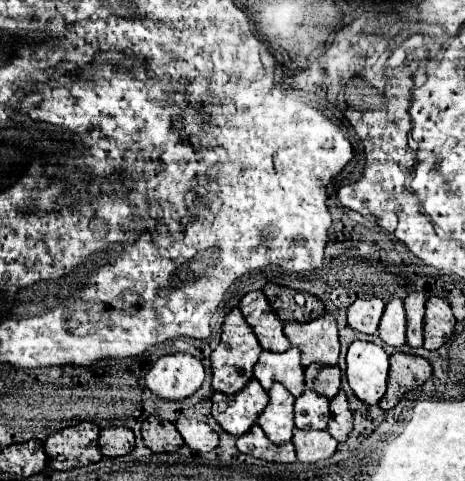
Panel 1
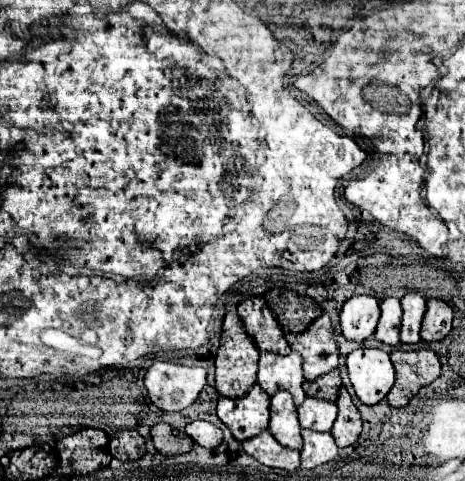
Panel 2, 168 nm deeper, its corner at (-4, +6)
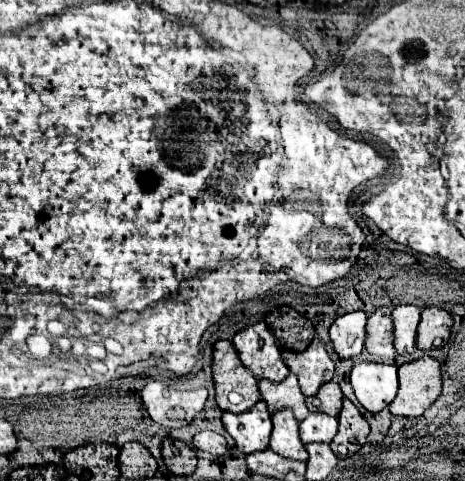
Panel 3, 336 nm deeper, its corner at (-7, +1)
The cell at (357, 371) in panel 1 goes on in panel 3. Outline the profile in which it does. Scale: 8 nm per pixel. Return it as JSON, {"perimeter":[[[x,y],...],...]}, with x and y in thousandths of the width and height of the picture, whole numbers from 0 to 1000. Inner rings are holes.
{"perimeter":[[[768,753],[755,769],[755,802],[785,852],[819,857],[854,819],[854,761],[824,753]]]}

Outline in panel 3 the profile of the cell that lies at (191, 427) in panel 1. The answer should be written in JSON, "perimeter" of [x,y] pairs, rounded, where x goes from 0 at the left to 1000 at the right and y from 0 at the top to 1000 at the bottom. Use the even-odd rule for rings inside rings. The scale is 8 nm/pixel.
{"perimeter":[[[441,894],[441,898],[419,902],[415,927],[419,927],[424,936],[441,936],[441,940],[454,940],[454,944],[467,944],[467,948],[484,944],[484,936],[488,936],[484,911],[480,911],[475,902],[458,898],[458,894]]]}

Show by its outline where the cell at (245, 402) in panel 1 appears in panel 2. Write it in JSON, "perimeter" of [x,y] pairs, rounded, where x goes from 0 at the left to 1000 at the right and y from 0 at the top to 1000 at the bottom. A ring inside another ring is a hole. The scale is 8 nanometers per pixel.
{"perimeter":[[[546,800],[533,821],[516,830],[473,825],[469,834],[469,867],[512,917],[542,913],[576,892],[576,863],[581,825],[559,800]]]}

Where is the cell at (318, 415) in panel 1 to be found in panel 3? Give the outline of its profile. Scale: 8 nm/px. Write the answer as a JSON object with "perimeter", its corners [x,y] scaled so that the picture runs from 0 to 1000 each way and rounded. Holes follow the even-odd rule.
{"perimeter":[[[669,857],[656,873],[643,877],[647,915],[656,923],[665,919],[712,919],[725,902],[725,869],[695,861],[695,857]]]}

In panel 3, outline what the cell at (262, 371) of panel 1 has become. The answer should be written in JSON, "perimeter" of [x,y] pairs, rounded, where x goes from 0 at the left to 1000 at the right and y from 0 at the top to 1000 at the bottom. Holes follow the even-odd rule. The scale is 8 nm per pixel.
{"perimeter":[[[622,778],[604,794],[557,790],[557,815],[561,815],[561,827],[574,836],[578,857],[596,857],[604,848],[626,848],[634,857],[639,873],[652,873],[665,861],[665,852],[656,844],[656,823],[643,807],[634,778]]]}

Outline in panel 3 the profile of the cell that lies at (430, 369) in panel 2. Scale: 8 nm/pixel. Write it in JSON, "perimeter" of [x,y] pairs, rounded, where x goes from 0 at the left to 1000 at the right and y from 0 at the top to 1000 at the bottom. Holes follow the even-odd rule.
{"perimeter":[[[910,740],[858,761],[858,815],[837,840],[849,865],[905,865],[948,819],[948,757]]]}

